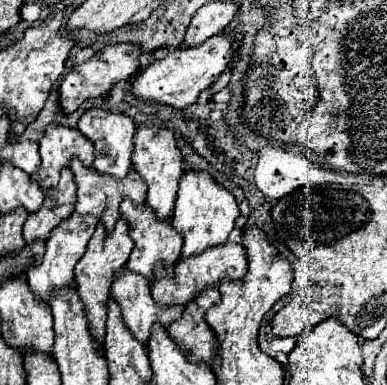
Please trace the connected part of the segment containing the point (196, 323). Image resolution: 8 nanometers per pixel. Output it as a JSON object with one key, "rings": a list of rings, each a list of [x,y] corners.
{"rings":[[[217,287],[205,289],[205,293],[199,293],[197,299],[185,307],[181,321],[175,321],[175,325],[169,325],[167,329],[169,337],[191,363],[211,365],[217,353],[217,337],[205,321],[205,313],[217,305],[217,301],[221,301]]]}

